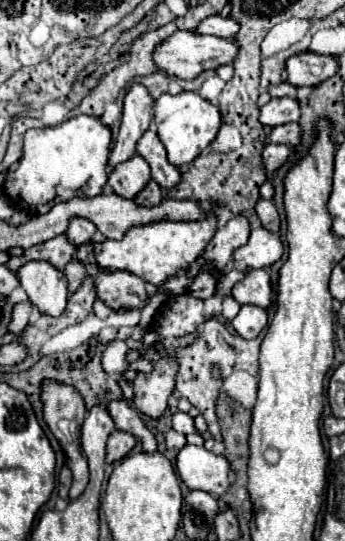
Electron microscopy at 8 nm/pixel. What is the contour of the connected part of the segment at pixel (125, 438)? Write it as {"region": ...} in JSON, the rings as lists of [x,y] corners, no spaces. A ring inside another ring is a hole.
{"region":[[[114,430],[108,438],[108,448],[106,448],[106,460],[110,464],[122,460],[136,444],[136,438],[128,432],[122,432],[122,430]]]}

